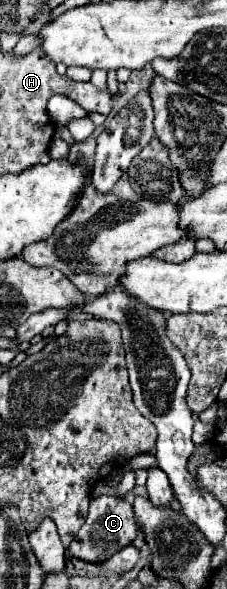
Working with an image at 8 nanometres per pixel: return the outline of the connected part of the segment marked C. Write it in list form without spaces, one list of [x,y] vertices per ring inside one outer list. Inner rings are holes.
[[[116,496],[92,498],[86,522],[76,532],[68,552],[70,556],[84,562],[94,562],[94,564],[106,562],[108,556],[114,556],[114,552],[118,552],[118,548],[126,548],[126,544],[132,544],[136,534],[138,534],[138,528],[134,520],[134,510],[124,498],[116,498]]]

